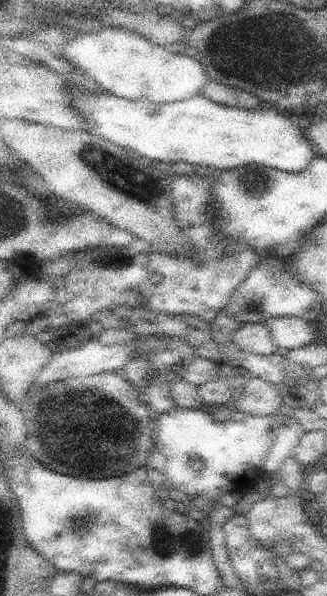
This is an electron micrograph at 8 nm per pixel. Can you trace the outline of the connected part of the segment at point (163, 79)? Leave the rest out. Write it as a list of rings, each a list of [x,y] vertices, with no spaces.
[[[104,25],[98,32],[82,33],[66,44],[64,56],[75,68],[90,76],[99,86],[115,96],[125,96],[129,99],[151,99],[158,103],[187,100],[204,92],[207,78],[204,66],[188,55],[174,54],[163,45],[158,45],[142,34],[130,31],[128,28]]]

